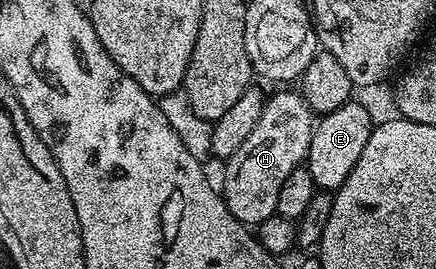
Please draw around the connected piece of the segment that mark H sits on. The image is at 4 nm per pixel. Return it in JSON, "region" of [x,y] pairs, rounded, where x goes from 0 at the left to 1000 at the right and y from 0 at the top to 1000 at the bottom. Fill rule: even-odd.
{"region":[[[681,338],[638,342],[603,383],[587,483],[578,483],[578,498],[560,513],[560,543],[516,599],[518,643],[505,680],[509,740],[553,833],[589,840],[631,799],[642,691],[651,662],[700,599],[722,457],[722,420],[711,413],[702,368]]]}

